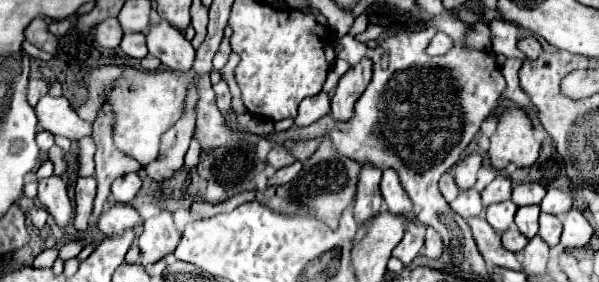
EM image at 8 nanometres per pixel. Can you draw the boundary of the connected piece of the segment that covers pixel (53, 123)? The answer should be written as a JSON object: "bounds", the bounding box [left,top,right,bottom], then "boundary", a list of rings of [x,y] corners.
{"bounds":[35,95,91,139],"boundary":[[[43,95],[35,107],[39,125],[51,133],[61,133],[69,139],[81,139],[91,135],[91,123],[77,117],[65,97]]]}

